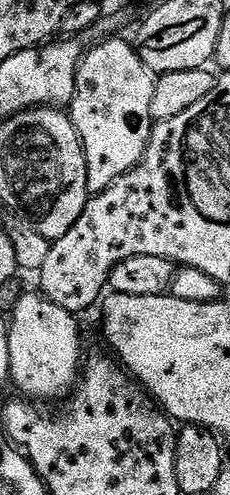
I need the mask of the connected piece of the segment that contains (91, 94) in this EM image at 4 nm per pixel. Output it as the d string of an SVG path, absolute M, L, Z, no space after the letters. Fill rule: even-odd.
M111 36L99 41L82 55L82 63L76 72L76 92L70 101L68 113L78 133L78 139L82 141L82 151L86 153L88 188L91 195L104 192L144 156L150 132L155 124L152 116L154 79L155 75L146 67L144 60L140 60L137 49L131 43L129 46L122 36Z

